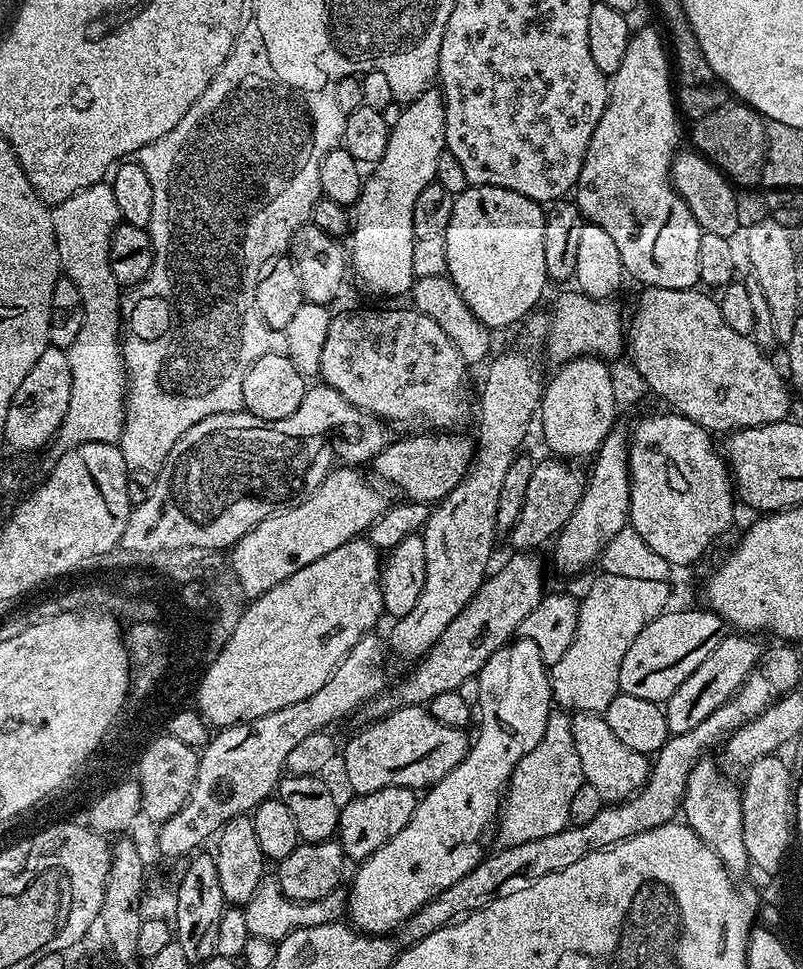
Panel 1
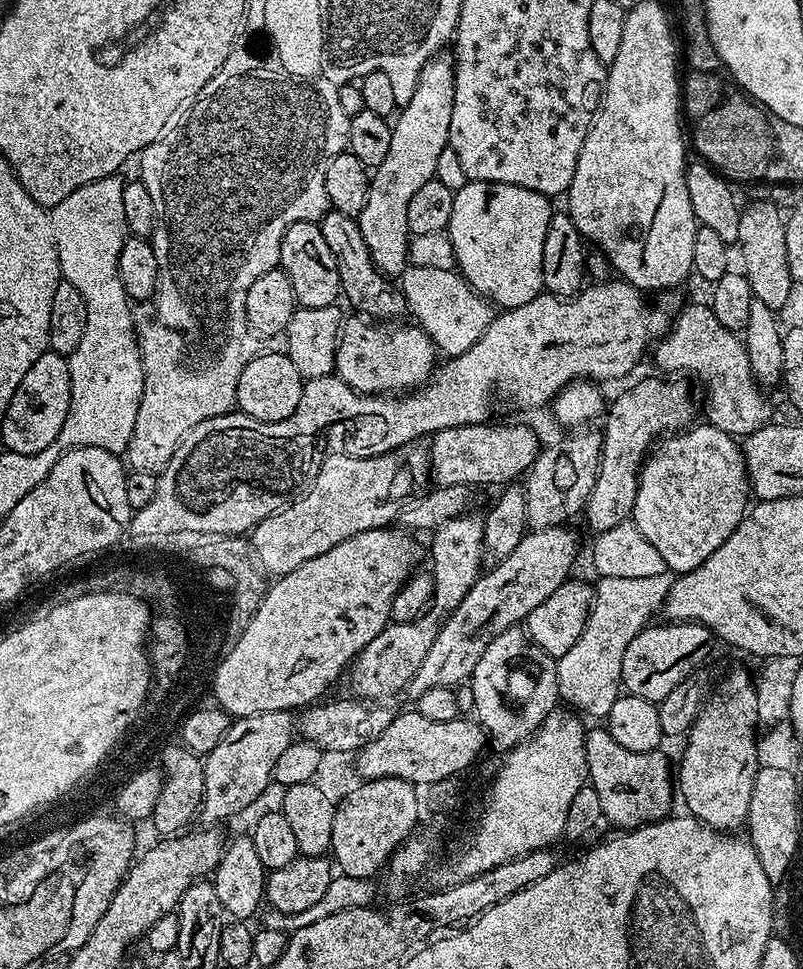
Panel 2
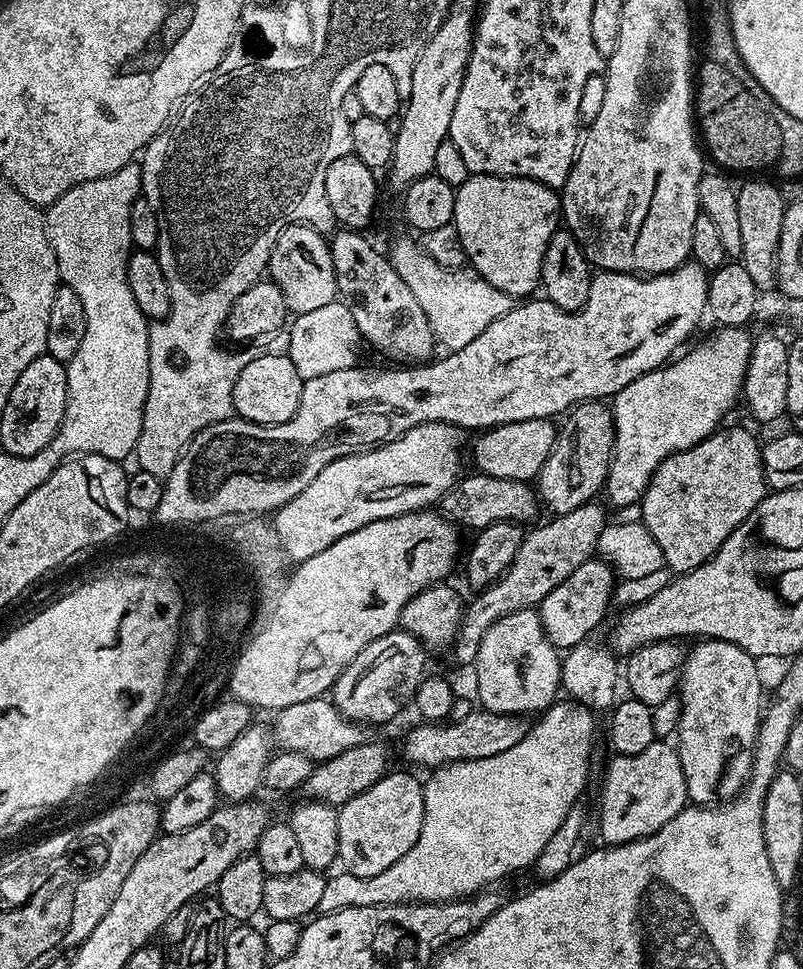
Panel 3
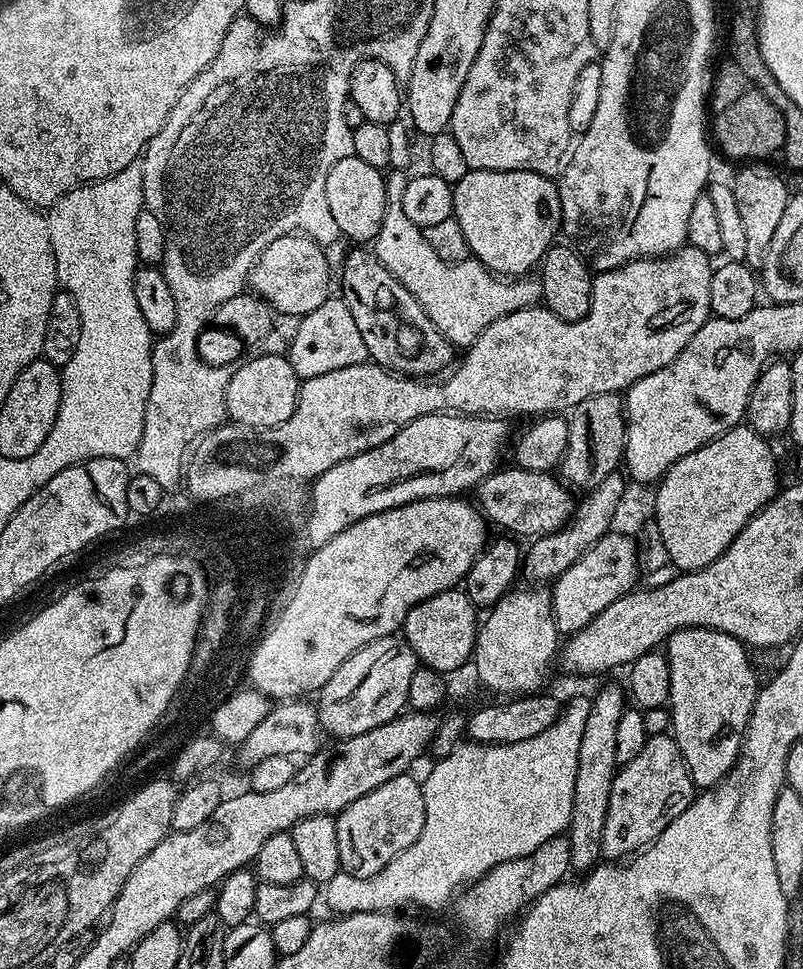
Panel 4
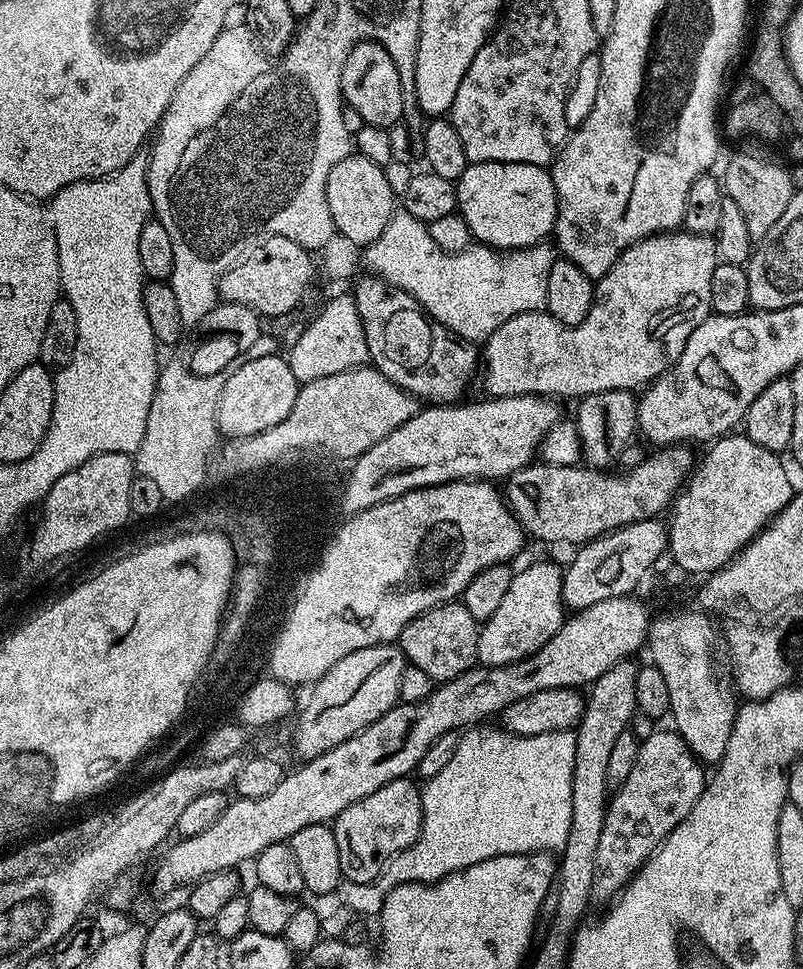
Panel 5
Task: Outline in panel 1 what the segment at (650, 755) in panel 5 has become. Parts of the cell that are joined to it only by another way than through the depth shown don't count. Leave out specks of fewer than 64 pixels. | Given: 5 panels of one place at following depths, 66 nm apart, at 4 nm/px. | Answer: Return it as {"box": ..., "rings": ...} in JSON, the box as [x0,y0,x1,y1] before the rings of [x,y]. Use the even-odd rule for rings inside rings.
{"box":[571,712,650,802],"rings":[[[595,712],[571,713],[574,750],[578,750],[578,762],[582,762],[582,774],[585,781],[606,802],[623,802],[635,796],[648,782],[650,760],[645,753],[630,750],[623,742],[618,742],[614,730]]]}

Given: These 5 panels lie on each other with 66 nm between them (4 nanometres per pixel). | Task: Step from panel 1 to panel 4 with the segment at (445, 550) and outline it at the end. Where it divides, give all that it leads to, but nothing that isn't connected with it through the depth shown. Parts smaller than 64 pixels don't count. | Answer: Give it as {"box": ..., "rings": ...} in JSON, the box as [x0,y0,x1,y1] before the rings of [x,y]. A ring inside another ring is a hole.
{"box":[315,634,419,740],"rings":[[[396,634],[360,648],[339,664],[330,682],[318,693],[315,706],[321,729],[336,740],[357,737],[401,715],[407,707],[414,670],[419,667],[409,644]]]}

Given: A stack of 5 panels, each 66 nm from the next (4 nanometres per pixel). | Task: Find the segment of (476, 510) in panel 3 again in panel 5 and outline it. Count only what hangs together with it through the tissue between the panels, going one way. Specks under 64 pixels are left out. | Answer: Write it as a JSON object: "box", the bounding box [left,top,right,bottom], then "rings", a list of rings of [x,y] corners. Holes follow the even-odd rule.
{"box":[502,444,694,546],"rings":[[[669,444],[661,447],[653,456],[645,455],[639,462],[633,463],[632,468],[625,476],[619,476],[618,473],[612,472],[616,470],[601,470],[599,468],[589,468],[587,466],[581,466],[580,464],[571,464],[570,466],[554,466],[553,464],[545,464],[543,462],[533,462],[528,464],[524,468],[518,469],[518,471],[512,473],[511,476],[507,477],[506,483],[502,488],[502,496],[507,501],[508,508],[511,509],[513,516],[516,517],[521,528],[524,529],[525,533],[529,537],[537,536],[538,539],[543,540],[545,545],[549,545],[556,539],[559,541],[565,541],[577,545],[583,546],[590,540],[596,540],[599,536],[603,536],[606,532],[613,532],[615,528],[621,528],[627,524],[633,524],[634,522],[642,522],[643,520],[651,520],[661,515],[660,511],[667,509],[671,505],[672,501],[676,499],[678,493],[683,489],[693,467],[694,467],[694,456],[692,460],[691,447],[685,446],[684,444]]]}

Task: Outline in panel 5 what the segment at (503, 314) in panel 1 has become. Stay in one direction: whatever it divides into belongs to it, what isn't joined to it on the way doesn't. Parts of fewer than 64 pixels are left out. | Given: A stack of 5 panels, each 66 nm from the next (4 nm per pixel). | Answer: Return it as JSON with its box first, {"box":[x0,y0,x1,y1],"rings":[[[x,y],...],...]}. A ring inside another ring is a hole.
{"box":[454,162,556,250],"rings":[[[478,162],[454,181],[458,213],[470,226],[473,241],[497,250],[529,248],[531,244],[547,241],[556,226],[556,191],[548,168],[526,162]]]}

